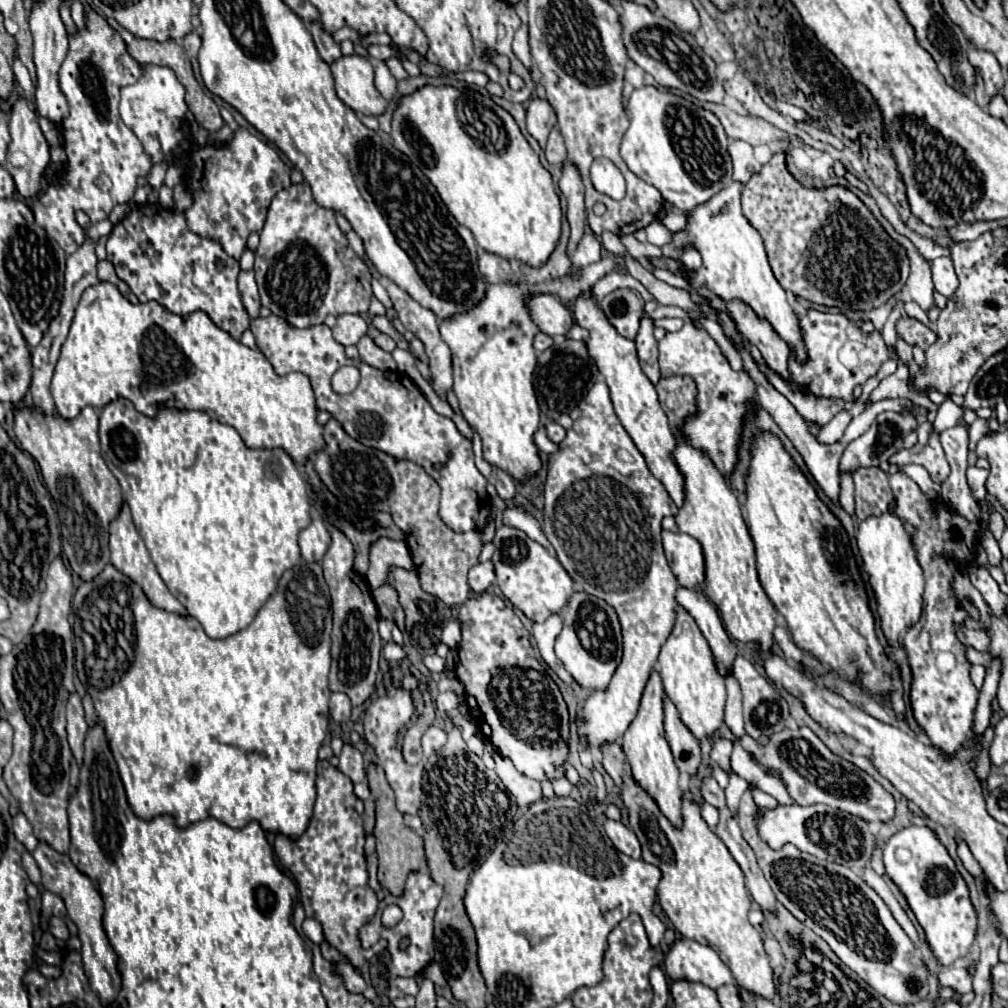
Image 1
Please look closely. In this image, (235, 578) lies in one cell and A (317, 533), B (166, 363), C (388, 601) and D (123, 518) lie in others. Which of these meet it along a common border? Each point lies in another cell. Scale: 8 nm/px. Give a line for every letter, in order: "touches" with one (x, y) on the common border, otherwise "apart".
A: touches (298, 534)
B: touches (209, 416)
C: apart
D: touches (152, 560)

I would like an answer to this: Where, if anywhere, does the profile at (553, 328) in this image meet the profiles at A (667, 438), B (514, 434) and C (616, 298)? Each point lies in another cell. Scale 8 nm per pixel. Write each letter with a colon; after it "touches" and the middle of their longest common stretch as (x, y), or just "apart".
A: touches (571, 314)
B: touches (527, 309)
C: apart

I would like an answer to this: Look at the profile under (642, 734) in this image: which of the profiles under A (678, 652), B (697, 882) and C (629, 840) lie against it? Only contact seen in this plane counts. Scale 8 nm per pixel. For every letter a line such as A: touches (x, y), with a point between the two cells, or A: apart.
A: touches (662, 680)
B: touches (655, 799)
C: apart

